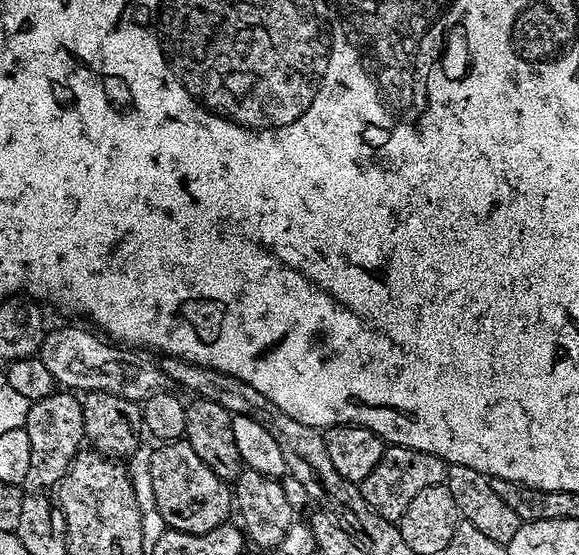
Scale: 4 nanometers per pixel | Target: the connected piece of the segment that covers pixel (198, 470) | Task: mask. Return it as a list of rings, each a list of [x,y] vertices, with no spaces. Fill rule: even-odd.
[[[186,439],[163,442],[153,451],[149,462],[149,473],[153,482],[153,497],[156,499],[157,510],[160,511],[161,518],[164,519],[168,529],[184,532],[185,534],[205,534],[217,526],[228,523],[233,512],[233,492],[230,487],[201,458],[197,458],[197,453],[193,446],[187,444]]]

